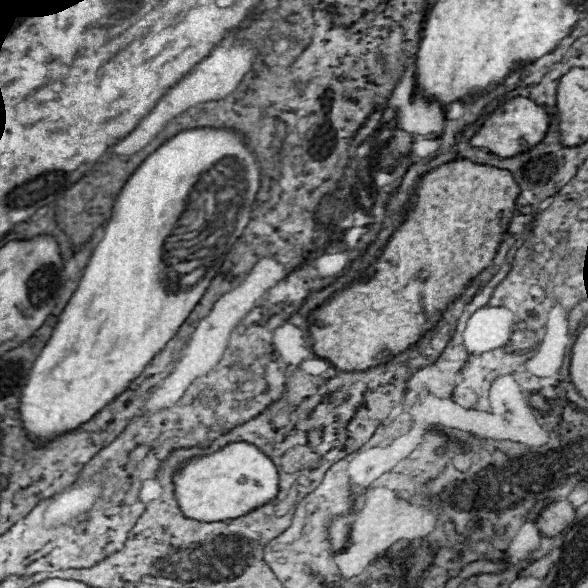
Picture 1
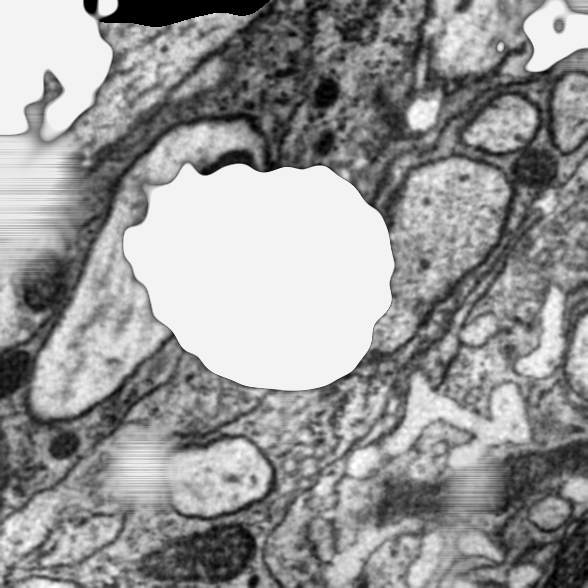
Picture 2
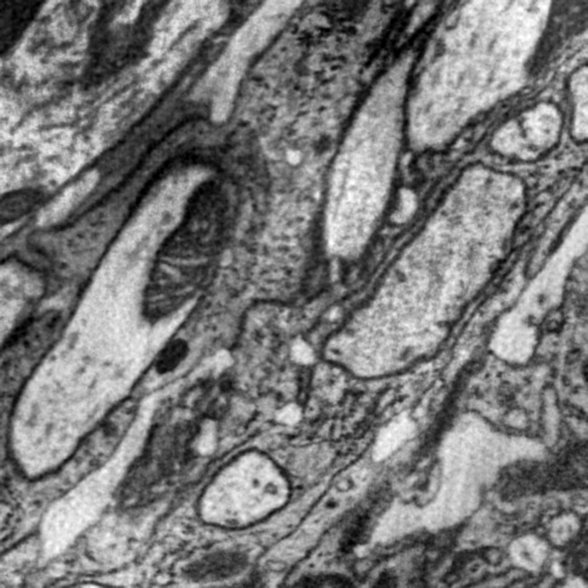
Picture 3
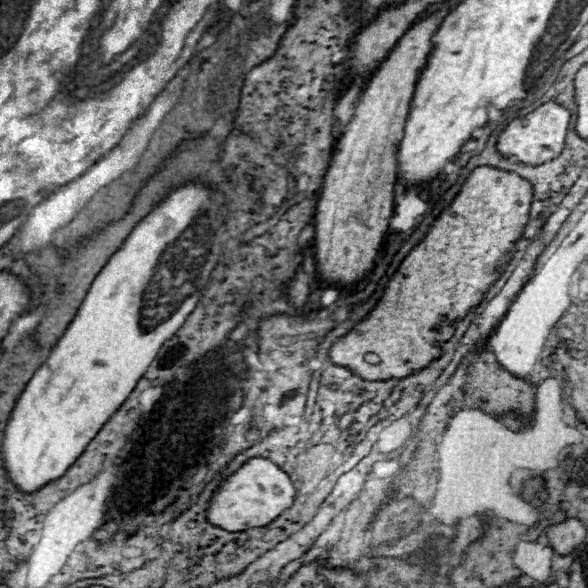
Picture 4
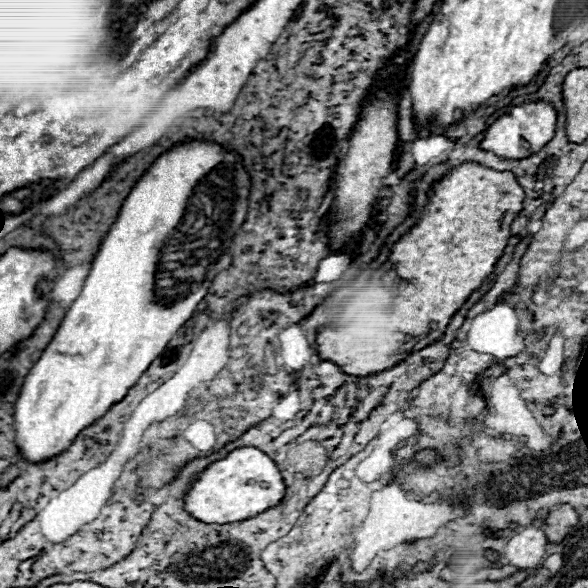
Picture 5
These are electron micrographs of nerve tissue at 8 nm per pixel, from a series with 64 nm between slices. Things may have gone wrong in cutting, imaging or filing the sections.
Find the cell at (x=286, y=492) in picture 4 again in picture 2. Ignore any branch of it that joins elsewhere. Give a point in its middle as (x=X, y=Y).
(x=215, y=480)

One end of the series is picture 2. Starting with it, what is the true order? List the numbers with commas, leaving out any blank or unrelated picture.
2, 1, 5, 3, 4

